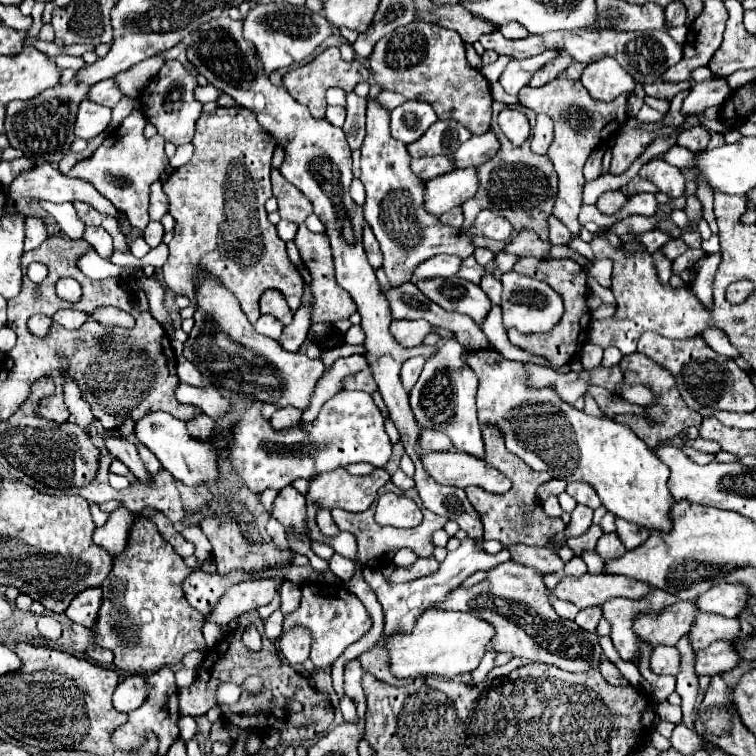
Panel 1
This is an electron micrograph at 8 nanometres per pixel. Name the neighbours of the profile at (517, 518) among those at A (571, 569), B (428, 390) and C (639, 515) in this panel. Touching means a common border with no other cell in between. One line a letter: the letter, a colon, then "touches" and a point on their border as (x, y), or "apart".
A: apart
B: touches (482, 442)
C: touches (514, 453)

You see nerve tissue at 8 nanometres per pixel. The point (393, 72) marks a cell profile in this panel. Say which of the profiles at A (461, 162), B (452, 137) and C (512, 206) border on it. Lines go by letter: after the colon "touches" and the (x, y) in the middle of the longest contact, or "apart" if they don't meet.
A: touches (481, 132)
B: touches (458, 122)
C: touches (491, 115)

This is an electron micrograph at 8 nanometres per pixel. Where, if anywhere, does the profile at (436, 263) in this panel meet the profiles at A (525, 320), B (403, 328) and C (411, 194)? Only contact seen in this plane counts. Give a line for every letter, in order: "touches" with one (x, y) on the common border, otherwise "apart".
A: apart
B: apart
C: touches (435, 256)

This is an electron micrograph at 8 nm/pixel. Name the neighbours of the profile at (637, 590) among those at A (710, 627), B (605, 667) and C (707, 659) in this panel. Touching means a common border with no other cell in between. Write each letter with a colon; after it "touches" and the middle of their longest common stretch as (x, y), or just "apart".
A: apart
B: apart
C: apart

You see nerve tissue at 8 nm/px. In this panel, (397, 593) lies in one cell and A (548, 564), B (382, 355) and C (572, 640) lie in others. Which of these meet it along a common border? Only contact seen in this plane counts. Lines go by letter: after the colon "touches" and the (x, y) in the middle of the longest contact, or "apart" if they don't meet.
A: touches (510, 552)
B: touches (474, 540)
C: touches (446, 597)

